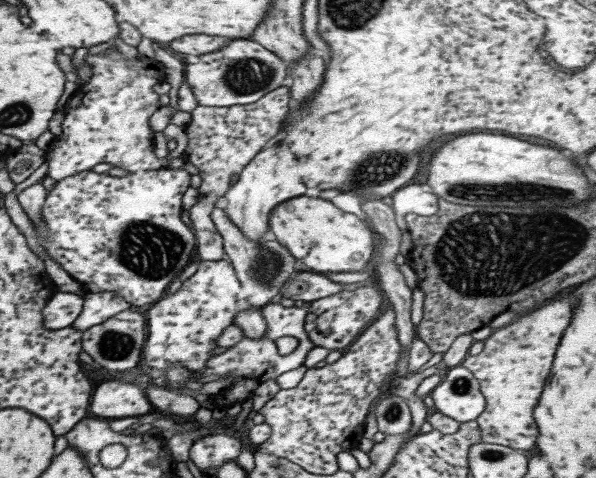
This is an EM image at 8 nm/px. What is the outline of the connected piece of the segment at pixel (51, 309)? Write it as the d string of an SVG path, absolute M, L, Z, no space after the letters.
M53 292L43 305L43 328L57 330L69 327L83 308L83 297L69 292Z

